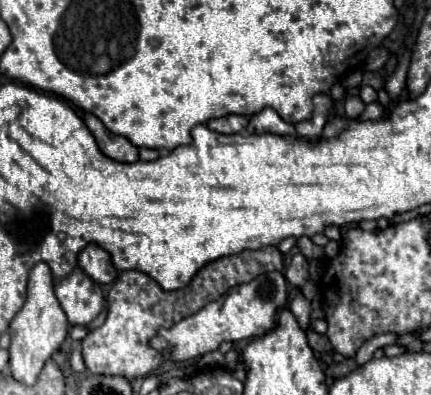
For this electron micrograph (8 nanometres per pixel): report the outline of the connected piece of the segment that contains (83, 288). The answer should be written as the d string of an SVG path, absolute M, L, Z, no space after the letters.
M81 269L55 287L55 295L71 325L89 325L103 307L103 293Z

